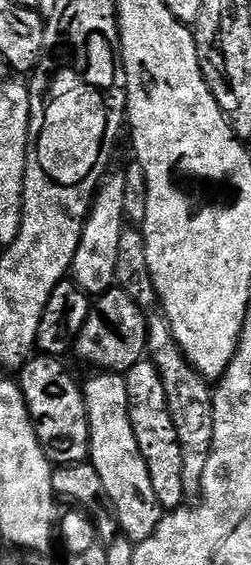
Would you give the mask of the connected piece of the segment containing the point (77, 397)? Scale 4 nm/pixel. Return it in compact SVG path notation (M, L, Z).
M35 356L27 366L17 375L16 381L22 387L22 395L26 407L30 410L30 419L36 432L36 440L40 448L46 453L46 458L59 467L73 466L76 462L84 462L90 456L90 425L86 415L86 405L79 379L74 379L66 371L65 361L62 358L49 356Z

